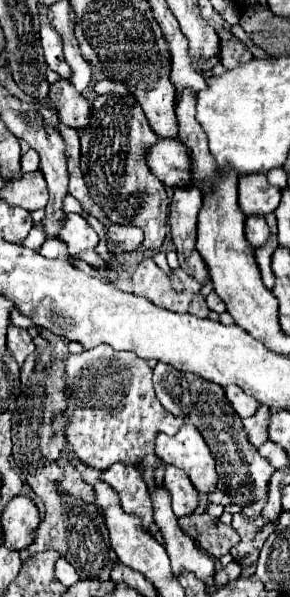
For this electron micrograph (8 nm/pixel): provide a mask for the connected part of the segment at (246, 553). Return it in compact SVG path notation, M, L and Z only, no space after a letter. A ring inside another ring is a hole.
M236 513L232 527L240 535L240 543L230 549L230 555L236 563L240 563L246 569L258 561L258 553L268 535L274 531L274 523L262 517L248 519L244 513Z

